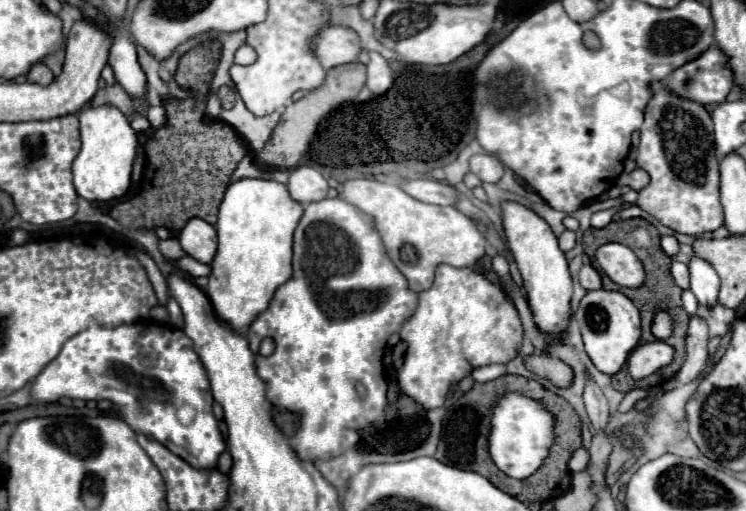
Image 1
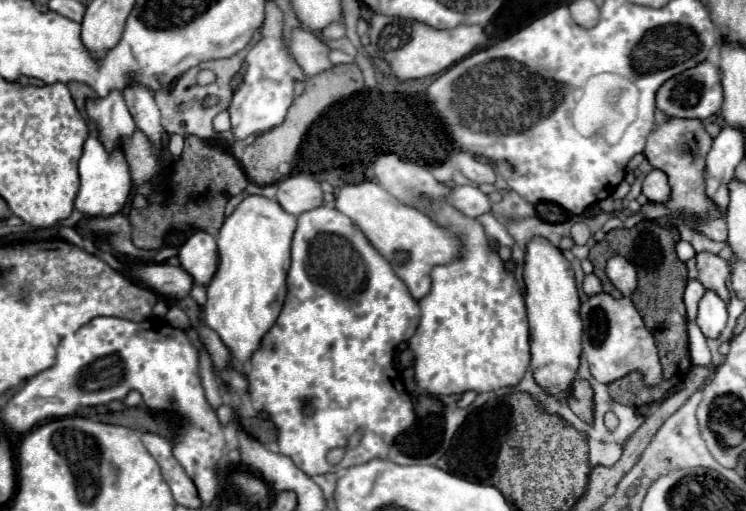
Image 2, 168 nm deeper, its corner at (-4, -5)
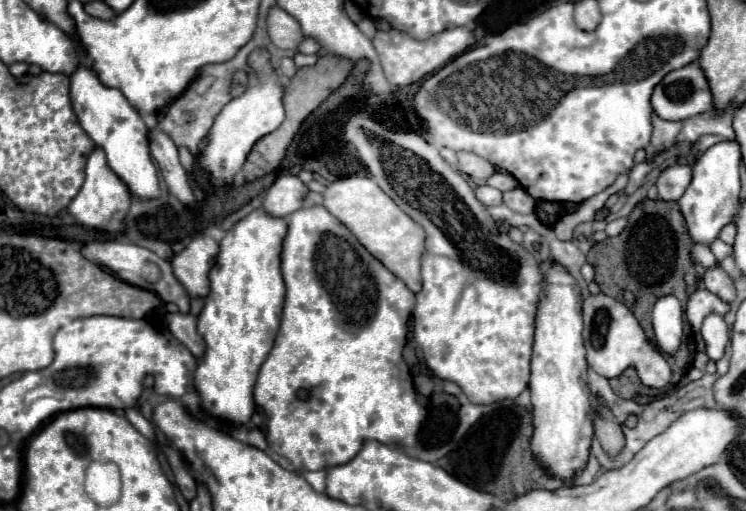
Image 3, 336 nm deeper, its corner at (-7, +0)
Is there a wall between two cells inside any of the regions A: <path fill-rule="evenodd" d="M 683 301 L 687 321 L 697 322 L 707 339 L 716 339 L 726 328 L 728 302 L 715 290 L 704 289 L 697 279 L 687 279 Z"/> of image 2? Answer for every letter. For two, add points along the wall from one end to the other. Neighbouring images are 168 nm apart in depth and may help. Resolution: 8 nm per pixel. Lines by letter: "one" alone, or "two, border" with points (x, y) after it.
A: two, border (705, 289), (697, 303), (695, 320)

